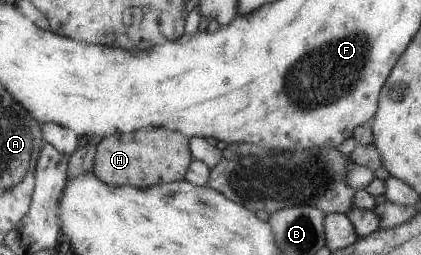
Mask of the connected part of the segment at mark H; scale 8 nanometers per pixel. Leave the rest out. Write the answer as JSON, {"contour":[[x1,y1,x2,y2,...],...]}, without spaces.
{"contour":[[141,128,131,134,103,136,94,149,93,172,97,178,113,186,145,188,171,181,183,181,191,162,187,138,167,128]]}

